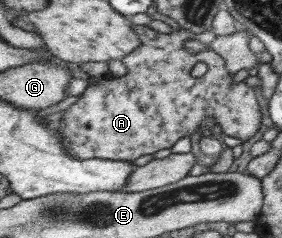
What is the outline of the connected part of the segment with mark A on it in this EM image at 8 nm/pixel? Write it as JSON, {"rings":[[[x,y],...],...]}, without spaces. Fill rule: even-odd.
{"rings":[[[135,25],[135,33],[139,35],[140,39],[140,47],[136,48],[135,51],[128,53],[128,56],[121,60],[121,62],[126,66],[127,73],[118,76],[114,74],[108,74],[106,76],[100,77],[100,81],[98,84],[90,83],[83,93],[80,95],[80,99],[74,104],[71,104],[67,107],[63,112],[62,122],[59,123],[59,129],[62,131],[62,135],[64,135],[64,143],[68,147],[68,151],[74,154],[75,157],[80,157],[80,159],[92,159],[92,158],[100,158],[100,159],[112,159],[116,161],[133,161],[140,155],[150,155],[156,153],[156,151],[160,151],[160,149],[168,149],[178,141],[178,139],[182,139],[182,137],[190,137],[194,131],[196,131],[198,125],[203,124],[208,119],[212,119],[214,123],[216,123],[216,127],[218,131],[221,130],[221,133],[224,135],[228,135],[228,137],[236,137],[236,139],[241,139],[242,141],[246,141],[248,138],[252,137],[258,127],[260,127],[260,107],[256,102],[256,95],[254,95],[254,88],[246,85],[244,80],[232,85],[232,74],[226,70],[225,62],[222,60],[219,54],[215,53],[215,50],[206,48],[198,53],[187,53],[186,49],[183,47],[184,41],[187,39],[197,39],[201,43],[210,43],[216,34],[212,28],[208,28],[204,30],[202,33],[194,33],[185,29],[176,29],[171,30],[170,33],[159,33],[147,26]],[[202,62],[206,64],[206,72],[200,77],[193,77],[190,74],[190,71],[194,64]]]}

